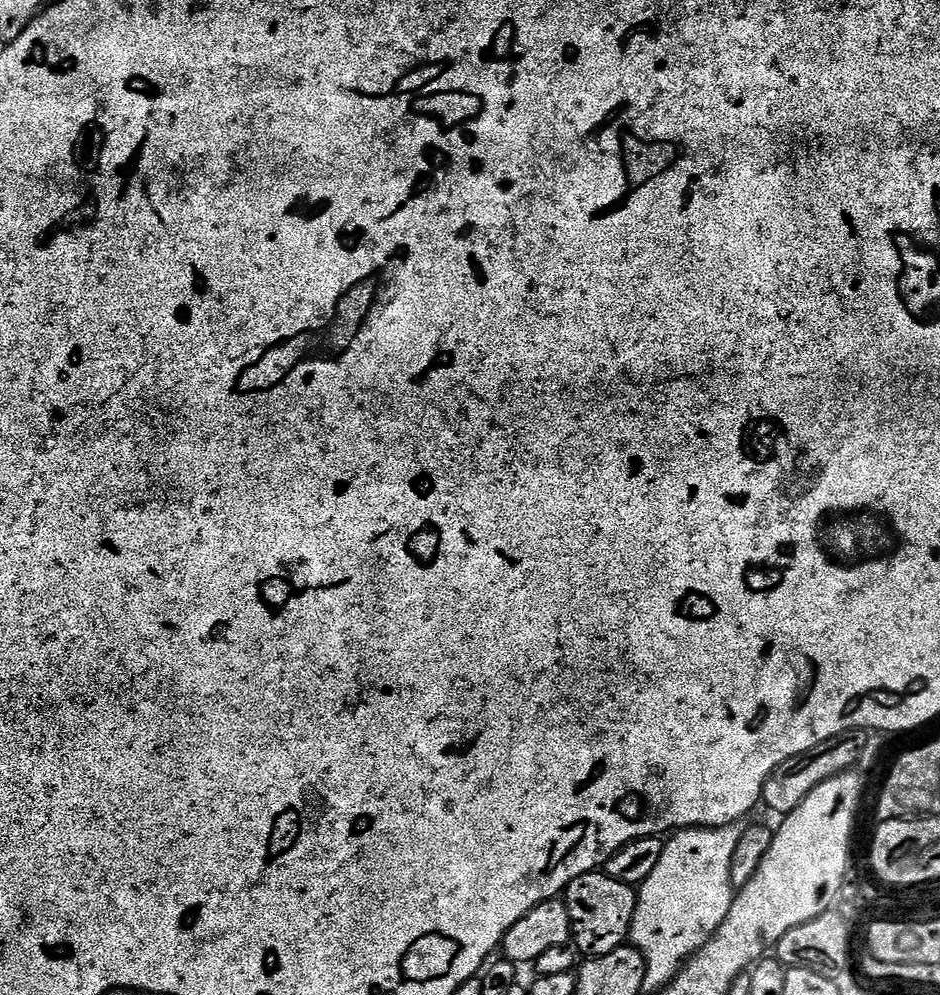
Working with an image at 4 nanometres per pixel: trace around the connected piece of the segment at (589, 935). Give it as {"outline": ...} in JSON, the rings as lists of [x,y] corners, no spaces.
{"outline":[[[602,870],[587,872],[568,883],[562,899],[570,914],[572,940],[585,957],[610,954],[610,950],[625,947],[632,930],[636,893],[633,885],[618,882]]]}

